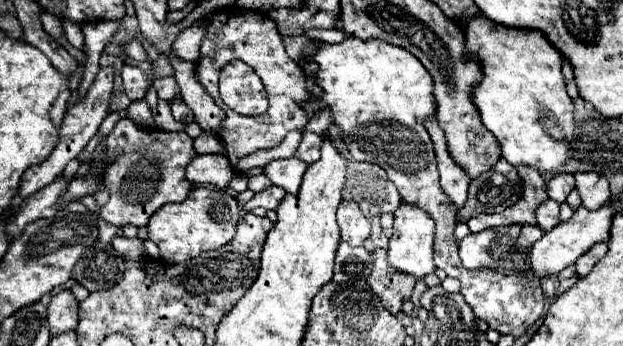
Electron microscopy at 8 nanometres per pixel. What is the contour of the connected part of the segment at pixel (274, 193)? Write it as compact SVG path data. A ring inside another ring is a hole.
M272 185L272 187L268 187L268 189L264 189L264 191L256 193L256 195L246 203L246 209L248 209L248 211L252 211L254 207L276 209L276 207L278 207L278 203L284 199L284 195L286 195L286 191L282 191L280 187Z

